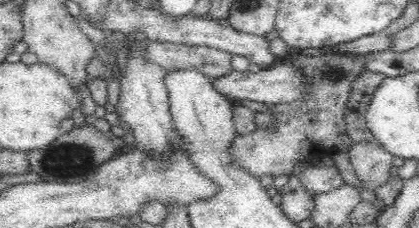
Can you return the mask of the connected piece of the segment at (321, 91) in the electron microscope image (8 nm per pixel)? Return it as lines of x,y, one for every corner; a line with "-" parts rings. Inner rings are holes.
305,51
302,55
290,54
286,62
289,62
297,68
302,70
308,86
312,92
297,103
287,105
271,105
270,110
273,115
274,124
267,130
256,128
253,135
239,135
235,138
232,154
233,159
237,165
247,169
251,175
261,179
263,175
271,174
279,176
279,174
286,174
290,176
293,172
293,166
301,160
305,160
307,156
311,156
315,152
315,148
319,144
333,144
335,138
339,138
341,134
346,133
345,129
345,114
347,102
351,94
351,86
357,80
358,76
365,71
365,63
363,63
365,54
341,54
329,52
310,52

